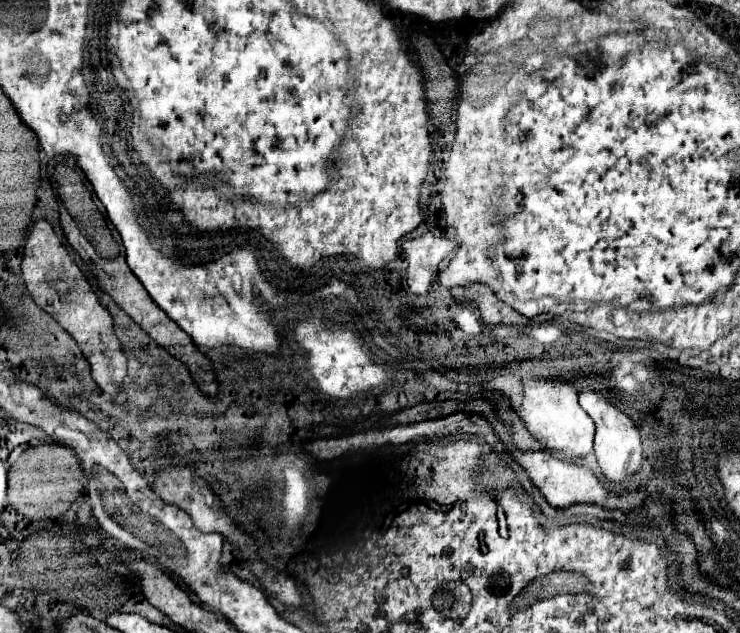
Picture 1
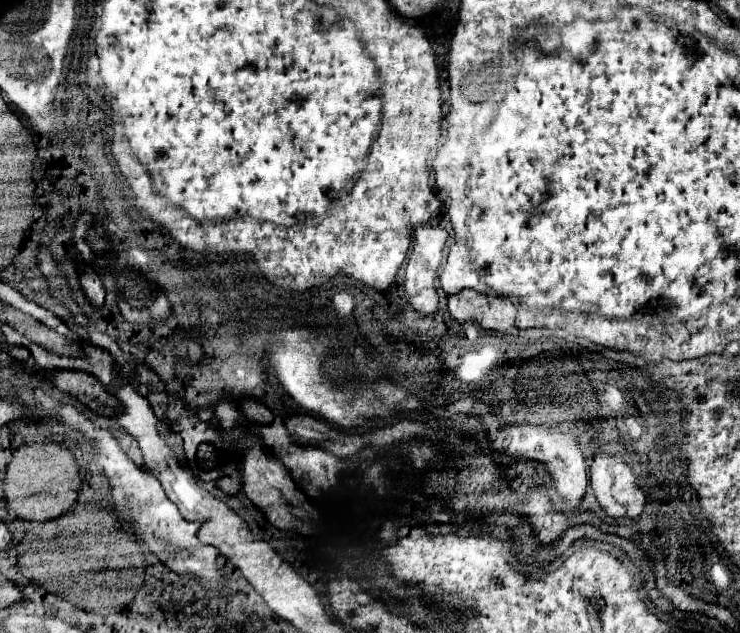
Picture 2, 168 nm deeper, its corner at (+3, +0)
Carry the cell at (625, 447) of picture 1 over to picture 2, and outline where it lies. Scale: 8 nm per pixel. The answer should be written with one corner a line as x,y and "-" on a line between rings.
599,453
595,455
595,463
591,467
589,473
591,479
591,489
597,497
599,507
605,511
605,515
609,515
611,519
639,519
643,513
643,505
645,505
645,493
639,489
639,481
635,471
623,463
621,455
605,455

